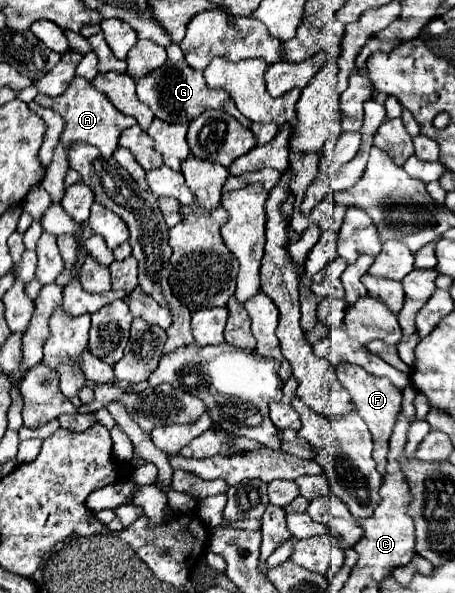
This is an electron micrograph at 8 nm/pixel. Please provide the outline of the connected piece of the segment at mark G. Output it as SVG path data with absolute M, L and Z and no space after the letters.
M168 61L160 69L154 69L136 85L136 89L138 89L138 99L146 103L158 119L168 123L184 123L184 119L192 121L194 117L204 113L204 109L222 109L224 103L230 99L230 95L222 89L206 89L202 71L184 67L182 61L176 63Z

